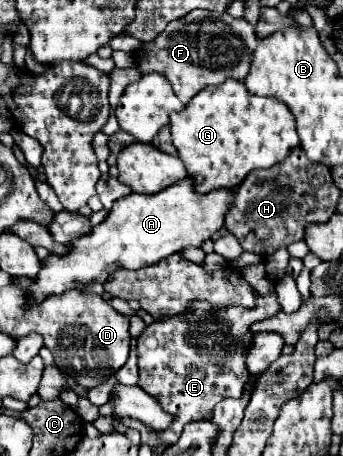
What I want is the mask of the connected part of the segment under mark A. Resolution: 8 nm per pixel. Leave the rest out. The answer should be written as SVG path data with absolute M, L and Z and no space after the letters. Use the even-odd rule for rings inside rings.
M188 177L162 193L130 193L114 203L106 221L94 227L90 235L74 241L68 255L50 255L42 263L36 283L28 287L30 295L34 301L42 301L46 295L60 295L66 289L74 289L78 283L104 283L116 267L140 269L154 265L172 253L180 253L186 247L200 247L224 227L226 207L230 207L230 203L234 203L232 191L210 191L210 195L198 195Z

